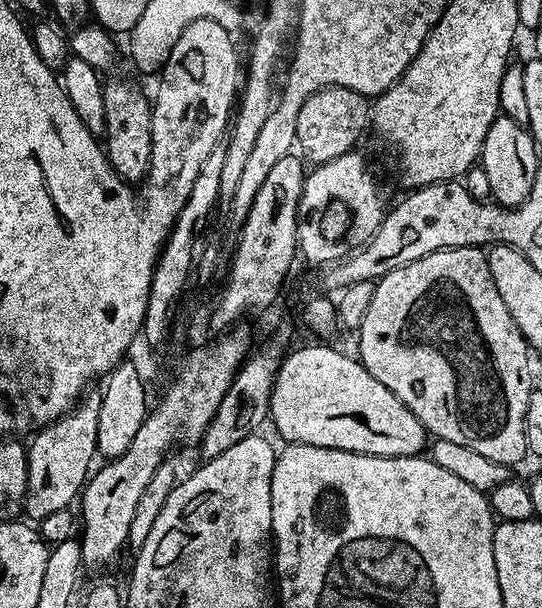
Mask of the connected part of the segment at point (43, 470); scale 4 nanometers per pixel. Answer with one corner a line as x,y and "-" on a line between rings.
86,394
81,397
76,408
71,409
66,416
60,416
52,424
44,425
38,431
41,433
33,441
28,441
29,462
23,512
30,521
39,522
47,518
47,514
55,514
55,510
70,507
78,499
85,481
91,475
93,460
97,456
100,405
100,395

